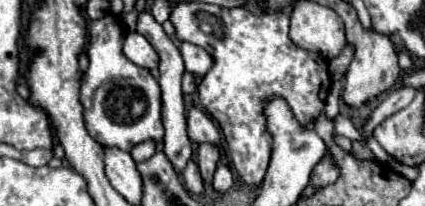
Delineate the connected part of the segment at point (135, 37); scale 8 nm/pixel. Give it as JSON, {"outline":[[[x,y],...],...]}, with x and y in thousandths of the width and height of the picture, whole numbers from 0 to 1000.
{"outline":[[[311,155],[296,175],[296,204],[292,204],[292,262],[301,291],[311,291],[320,320],[334,320],[334,330],[372,330],[372,262],[367,243],[358,233],[358,214],[329,175],[325,155]]]}

